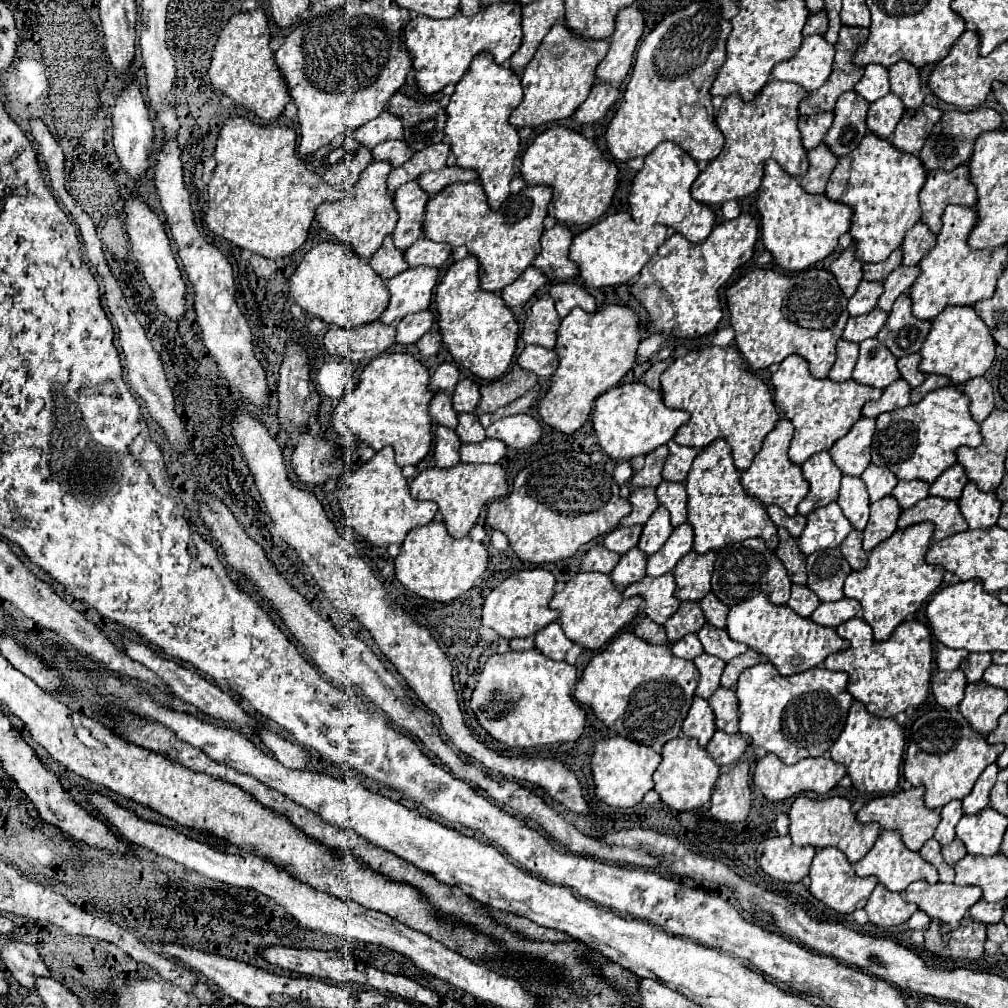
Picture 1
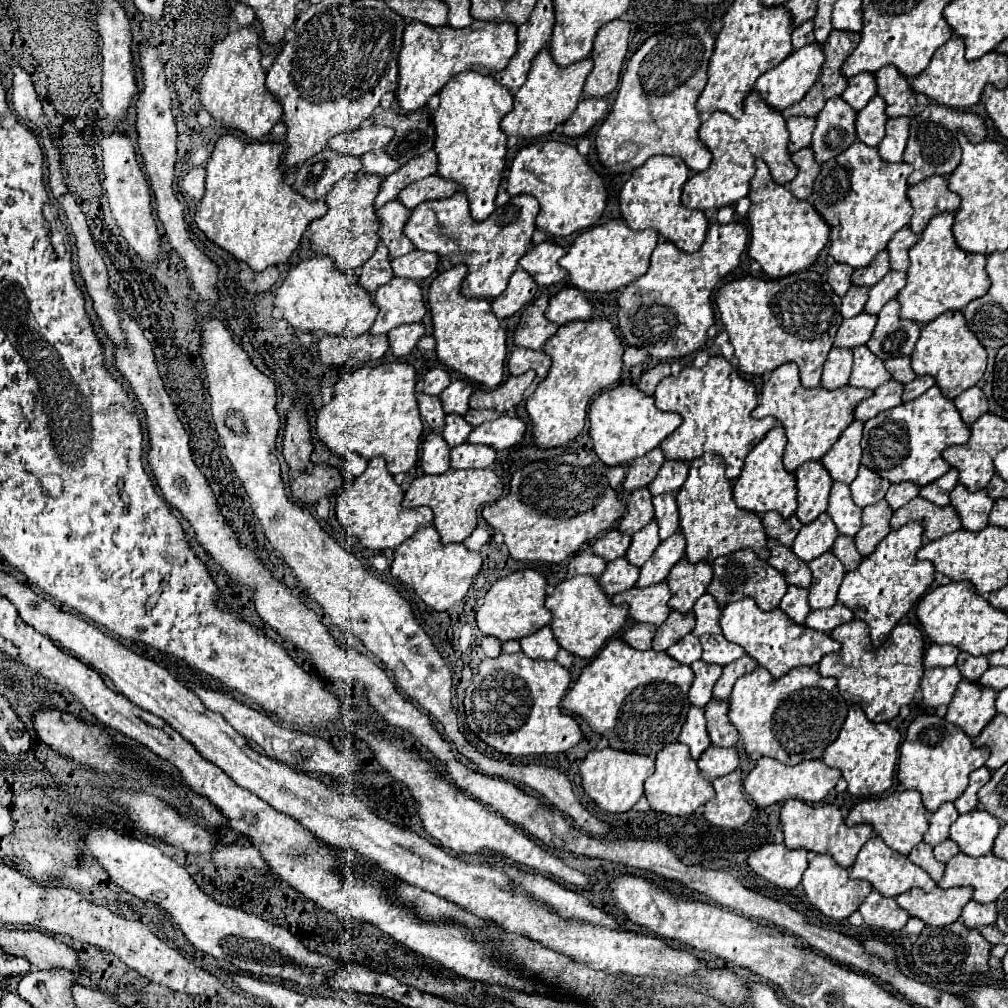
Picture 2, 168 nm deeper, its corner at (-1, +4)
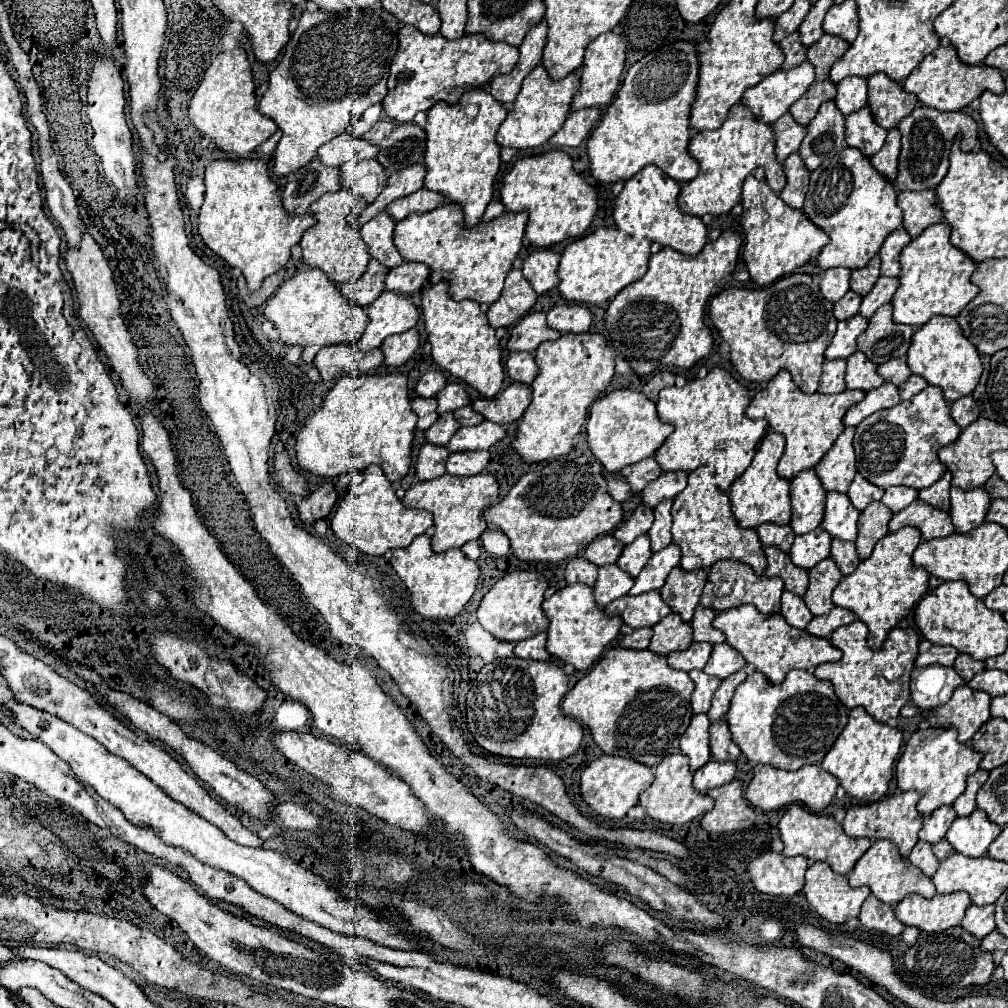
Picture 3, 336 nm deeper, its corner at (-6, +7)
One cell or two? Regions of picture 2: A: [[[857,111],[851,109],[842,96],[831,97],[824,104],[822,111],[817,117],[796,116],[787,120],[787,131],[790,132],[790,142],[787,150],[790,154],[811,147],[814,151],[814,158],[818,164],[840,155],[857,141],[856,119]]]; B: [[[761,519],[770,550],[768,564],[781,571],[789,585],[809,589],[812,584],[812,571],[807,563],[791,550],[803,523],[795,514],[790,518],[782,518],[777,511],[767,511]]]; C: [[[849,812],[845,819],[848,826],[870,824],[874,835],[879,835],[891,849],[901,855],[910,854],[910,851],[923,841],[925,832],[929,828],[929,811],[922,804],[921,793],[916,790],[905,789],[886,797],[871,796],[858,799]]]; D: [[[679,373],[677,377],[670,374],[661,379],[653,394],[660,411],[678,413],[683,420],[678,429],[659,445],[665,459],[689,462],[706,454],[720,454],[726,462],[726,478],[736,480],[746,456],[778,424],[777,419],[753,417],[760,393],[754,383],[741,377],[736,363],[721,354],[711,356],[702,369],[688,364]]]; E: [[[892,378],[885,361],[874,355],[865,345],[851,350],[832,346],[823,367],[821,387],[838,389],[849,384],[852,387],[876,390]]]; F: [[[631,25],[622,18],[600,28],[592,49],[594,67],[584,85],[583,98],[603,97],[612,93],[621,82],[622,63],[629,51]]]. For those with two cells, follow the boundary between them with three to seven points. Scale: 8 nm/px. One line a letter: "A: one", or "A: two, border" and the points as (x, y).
A: two, border (817, 117), (813, 133), (810, 136), (811, 146)
B: two, border (767, 538), (776, 538), (783, 545), (790, 548)
C: one
D: one
E: two, border (853, 350), (851, 367), (849, 383)
F: one

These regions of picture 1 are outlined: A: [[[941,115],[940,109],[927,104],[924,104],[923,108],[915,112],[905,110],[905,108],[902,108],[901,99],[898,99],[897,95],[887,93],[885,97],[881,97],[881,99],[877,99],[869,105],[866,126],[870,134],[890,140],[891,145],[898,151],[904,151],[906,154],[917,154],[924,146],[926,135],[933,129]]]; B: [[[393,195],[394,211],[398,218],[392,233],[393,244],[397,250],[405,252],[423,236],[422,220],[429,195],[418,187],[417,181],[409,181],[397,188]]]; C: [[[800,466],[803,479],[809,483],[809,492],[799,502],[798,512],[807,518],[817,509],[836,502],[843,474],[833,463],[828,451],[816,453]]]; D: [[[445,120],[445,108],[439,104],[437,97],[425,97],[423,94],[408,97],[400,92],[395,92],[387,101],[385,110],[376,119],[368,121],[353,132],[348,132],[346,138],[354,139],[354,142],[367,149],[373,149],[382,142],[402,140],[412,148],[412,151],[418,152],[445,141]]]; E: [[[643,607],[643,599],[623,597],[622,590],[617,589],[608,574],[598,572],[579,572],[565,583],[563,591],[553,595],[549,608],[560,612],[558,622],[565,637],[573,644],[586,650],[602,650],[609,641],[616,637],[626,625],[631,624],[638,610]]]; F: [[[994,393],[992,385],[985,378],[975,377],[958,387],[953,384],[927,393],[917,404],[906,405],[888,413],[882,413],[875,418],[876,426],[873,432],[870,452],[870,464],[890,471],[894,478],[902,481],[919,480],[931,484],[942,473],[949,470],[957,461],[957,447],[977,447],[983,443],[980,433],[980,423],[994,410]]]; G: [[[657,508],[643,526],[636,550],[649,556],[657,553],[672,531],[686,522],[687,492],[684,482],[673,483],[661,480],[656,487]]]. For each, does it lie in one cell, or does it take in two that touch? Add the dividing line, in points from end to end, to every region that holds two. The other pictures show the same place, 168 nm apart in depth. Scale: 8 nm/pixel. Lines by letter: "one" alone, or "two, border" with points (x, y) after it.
A: two, border (906, 110), (900, 116), (890, 139)
B: one
C: one
D: two, border (385, 110), (393, 114), (401, 122), (402, 139)
E: one
F: two, border (960, 387), (960, 391), (969, 401), (968, 409), (970, 416), (979, 424)
G: two, border (659, 507), (668, 512), (669, 522), (673, 528)

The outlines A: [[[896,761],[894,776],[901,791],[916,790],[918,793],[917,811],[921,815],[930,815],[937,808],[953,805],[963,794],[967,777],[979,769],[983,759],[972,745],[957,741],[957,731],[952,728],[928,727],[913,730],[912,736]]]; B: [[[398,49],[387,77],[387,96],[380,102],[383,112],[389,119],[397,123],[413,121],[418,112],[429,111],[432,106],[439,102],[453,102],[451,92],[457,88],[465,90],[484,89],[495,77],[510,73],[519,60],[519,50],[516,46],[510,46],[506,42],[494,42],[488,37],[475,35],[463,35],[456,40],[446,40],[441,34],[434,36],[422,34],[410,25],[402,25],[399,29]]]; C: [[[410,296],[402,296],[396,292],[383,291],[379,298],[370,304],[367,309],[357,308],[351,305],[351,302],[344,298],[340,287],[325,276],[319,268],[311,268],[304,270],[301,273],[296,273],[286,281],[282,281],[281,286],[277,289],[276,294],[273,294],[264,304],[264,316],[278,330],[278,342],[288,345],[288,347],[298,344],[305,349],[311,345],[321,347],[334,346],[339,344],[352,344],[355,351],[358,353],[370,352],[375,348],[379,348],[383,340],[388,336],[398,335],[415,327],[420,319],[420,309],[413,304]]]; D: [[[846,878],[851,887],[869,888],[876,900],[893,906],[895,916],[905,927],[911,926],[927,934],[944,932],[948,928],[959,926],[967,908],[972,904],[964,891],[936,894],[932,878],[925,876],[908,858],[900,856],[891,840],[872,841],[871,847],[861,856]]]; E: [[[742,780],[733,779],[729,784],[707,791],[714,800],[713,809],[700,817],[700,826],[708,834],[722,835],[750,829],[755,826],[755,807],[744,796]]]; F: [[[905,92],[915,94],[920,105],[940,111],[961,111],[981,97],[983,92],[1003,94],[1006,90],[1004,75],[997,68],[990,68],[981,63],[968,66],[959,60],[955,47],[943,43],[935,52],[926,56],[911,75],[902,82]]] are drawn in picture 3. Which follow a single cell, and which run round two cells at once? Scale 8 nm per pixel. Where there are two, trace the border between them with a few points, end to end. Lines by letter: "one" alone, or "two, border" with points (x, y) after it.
A: one
B: one
C: two, border (366, 309), (367, 322), (362, 335), (354, 345)
D: two, border (936, 895), (926, 898), (917, 893), (911, 893), (894, 907)
E: one
F: one

